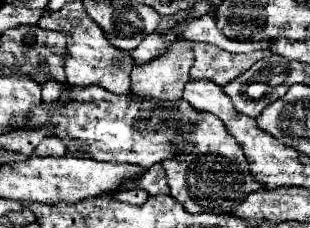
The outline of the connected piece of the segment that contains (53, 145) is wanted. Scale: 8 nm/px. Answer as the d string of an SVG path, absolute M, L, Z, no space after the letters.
M55 136L43 138L43 142L39 146L35 146L35 150L33 150L33 156L41 156L41 158L43 156L65 156L65 154L67 154L65 144Z

